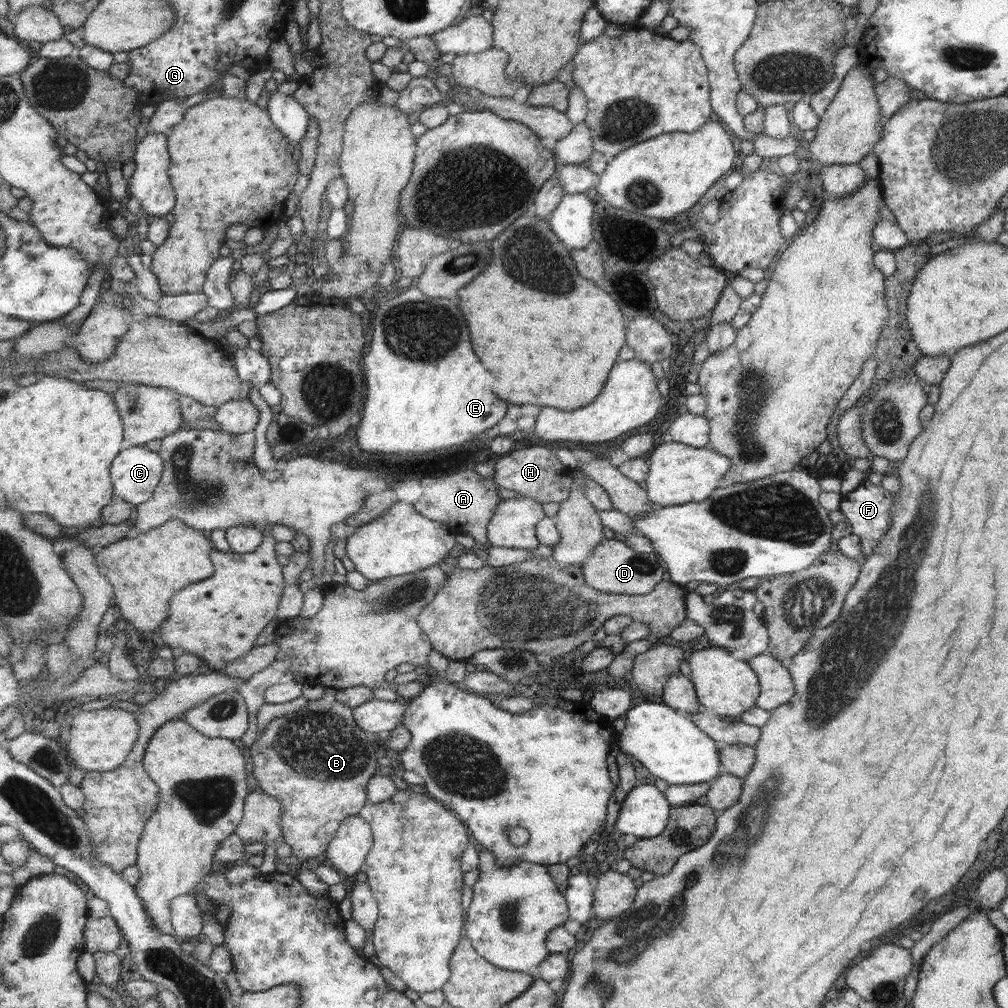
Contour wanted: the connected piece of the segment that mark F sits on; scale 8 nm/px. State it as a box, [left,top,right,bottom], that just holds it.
[838,480,893,558]

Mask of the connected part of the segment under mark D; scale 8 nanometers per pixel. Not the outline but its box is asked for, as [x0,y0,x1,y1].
[583,539,665,595]

